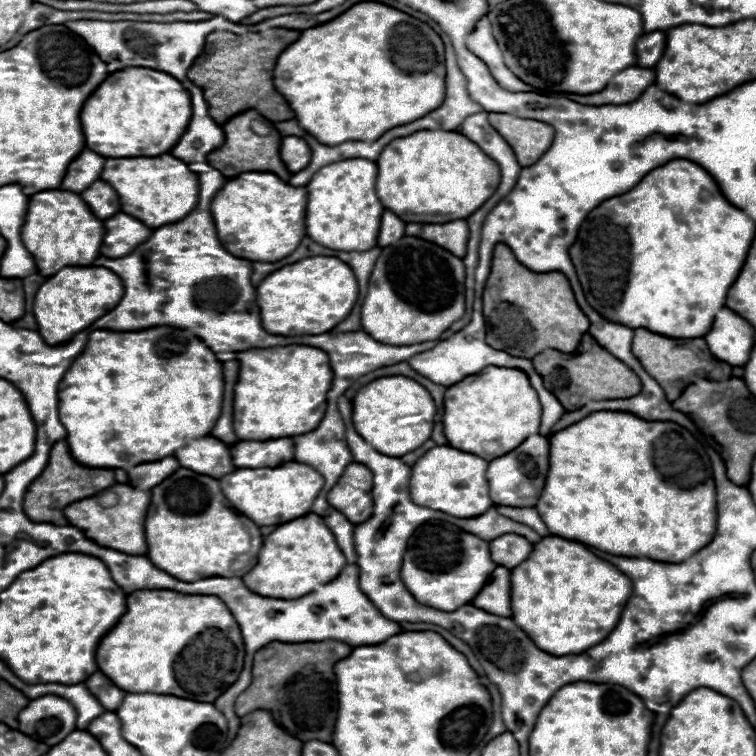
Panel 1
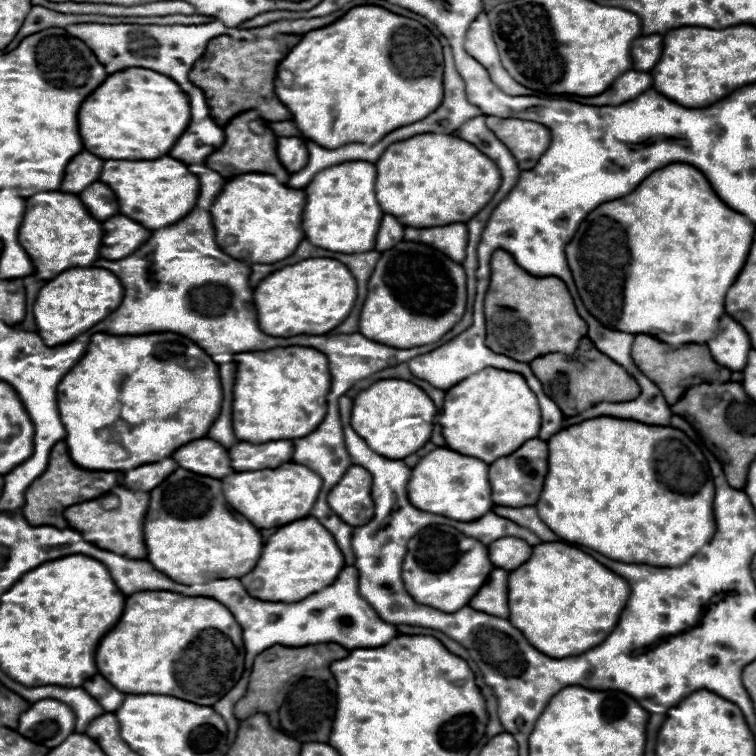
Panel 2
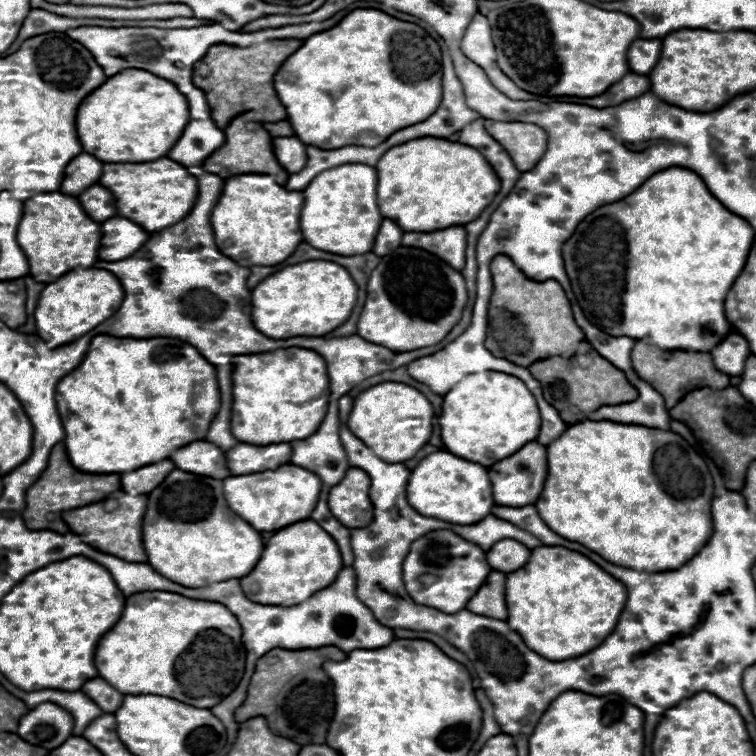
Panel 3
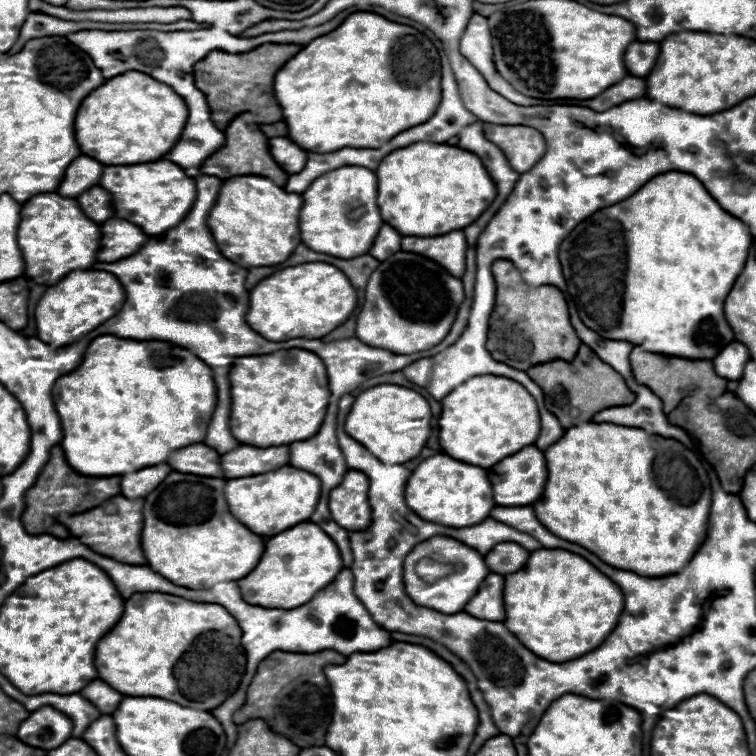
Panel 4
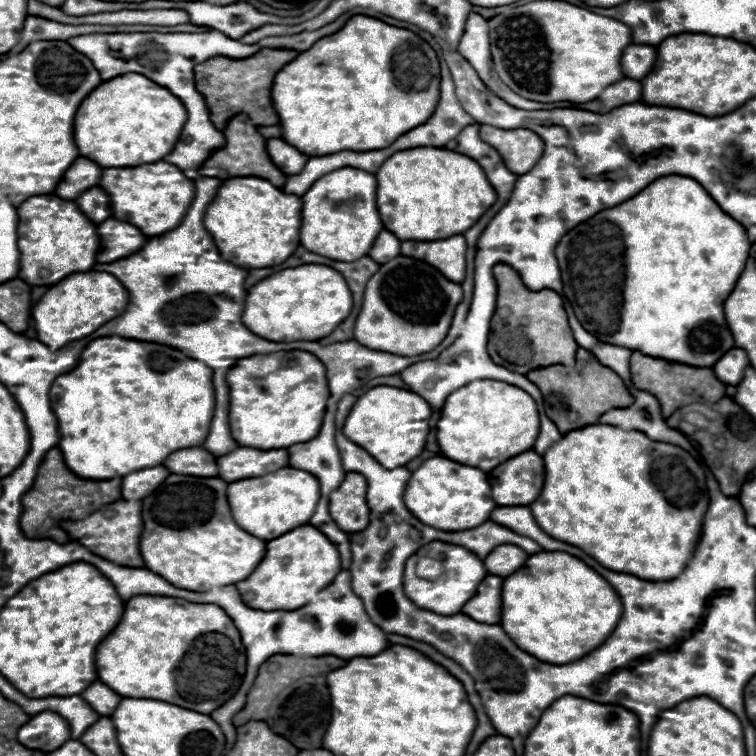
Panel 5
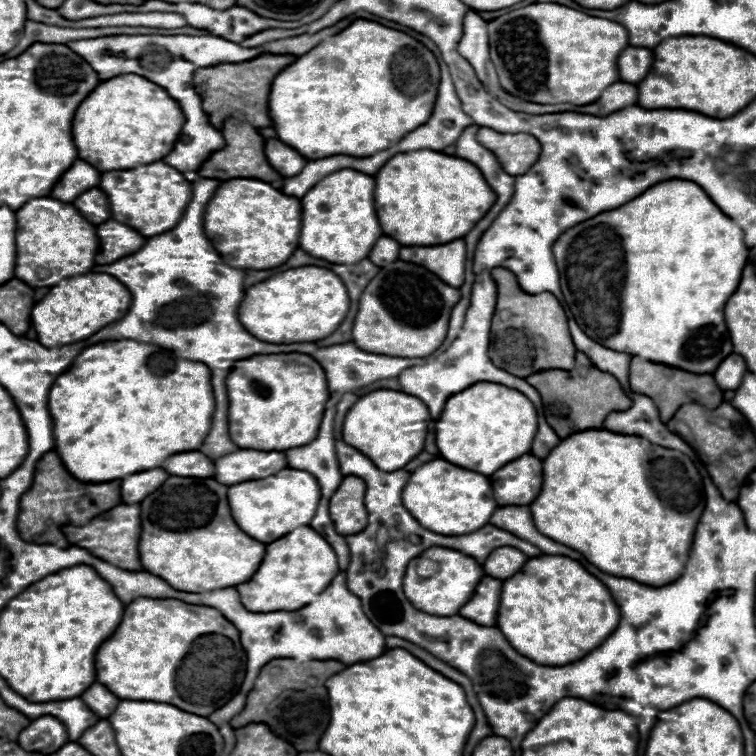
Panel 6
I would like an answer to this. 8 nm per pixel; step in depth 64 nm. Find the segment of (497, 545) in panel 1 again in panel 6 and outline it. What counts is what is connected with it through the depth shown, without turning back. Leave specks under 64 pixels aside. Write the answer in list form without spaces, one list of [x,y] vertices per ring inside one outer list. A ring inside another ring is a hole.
[[[496,548],[484,562],[484,572],[494,578],[510,578],[514,576],[524,564],[528,556],[520,552],[518,548]]]

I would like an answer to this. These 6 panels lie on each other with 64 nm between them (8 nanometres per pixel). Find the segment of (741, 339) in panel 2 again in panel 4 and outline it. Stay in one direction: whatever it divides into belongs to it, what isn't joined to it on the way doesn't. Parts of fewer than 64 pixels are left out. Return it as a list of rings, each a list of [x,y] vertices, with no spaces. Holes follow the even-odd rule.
[[[734,340],[730,342],[728,346],[722,348],[722,352],[716,354],[716,360],[714,360],[714,370],[718,376],[722,378],[728,378],[728,380],[740,380],[742,378],[742,372],[744,372],[744,366],[746,362],[750,360],[750,352],[748,348]]]

